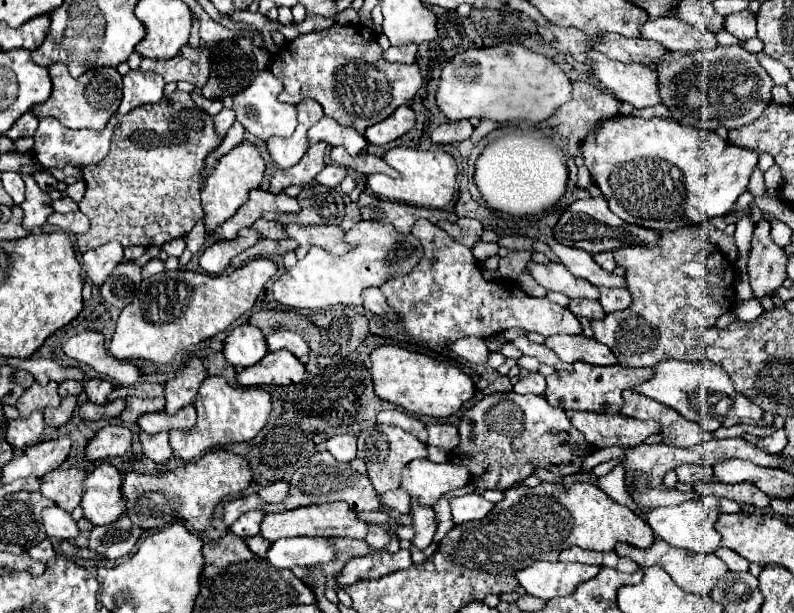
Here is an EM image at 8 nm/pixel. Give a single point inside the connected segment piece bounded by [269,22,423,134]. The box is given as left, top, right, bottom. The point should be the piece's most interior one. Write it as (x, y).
(342, 68)

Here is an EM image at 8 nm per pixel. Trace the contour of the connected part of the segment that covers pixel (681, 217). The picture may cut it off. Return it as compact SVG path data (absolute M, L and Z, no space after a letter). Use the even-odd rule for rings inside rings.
M615 116L605 120L595 132L585 138L583 160L595 184L601 188L609 208L625 222L639 224L651 230L677 230L683 222L705 222L715 216L725 216L733 210L737 198L747 190L751 174L757 166L757 152L737 148L721 140L715 132L687 128L665 118L635 118Z

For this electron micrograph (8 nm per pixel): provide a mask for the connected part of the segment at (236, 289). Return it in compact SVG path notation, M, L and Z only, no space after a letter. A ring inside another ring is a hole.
M259 258L223 274L173 270L145 278L141 282L143 300L133 298L133 302L121 310L109 352L119 360L169 364L179 350L223 332L241 314L245 314L275 272L277 266L271 260Z

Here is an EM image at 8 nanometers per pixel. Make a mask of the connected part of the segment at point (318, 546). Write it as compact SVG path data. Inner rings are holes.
M281 538L269 546L265 560L269 560L277 568L293 568L293 566L311 566L319 562L329 562L335 558L333 548L327 544L327 538Z

